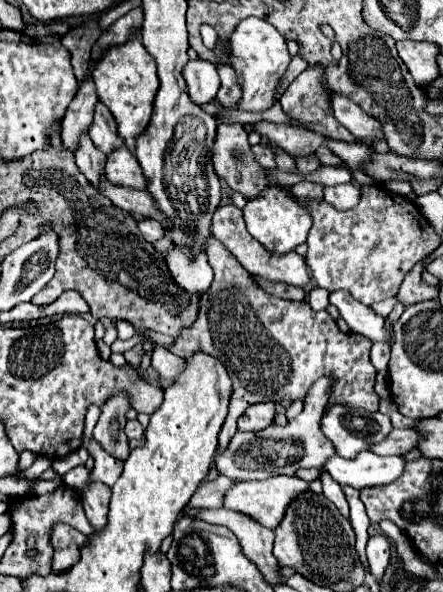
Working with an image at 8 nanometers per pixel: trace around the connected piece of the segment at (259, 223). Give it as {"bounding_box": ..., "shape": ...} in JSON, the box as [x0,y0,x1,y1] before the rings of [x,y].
{"bounding_box":[243,188,311,256],"shape":[[[267,188],[261,192],[261,196],[247,202],[247,206],[243,208],[243,214],[245,214],[245,224],[249,234],[255,240],[259,240],[265,250],[277,256],[293,252],[299,244],[303,244],[311,228],[311,216],[283,190],[275,190],[275,188]]]}

